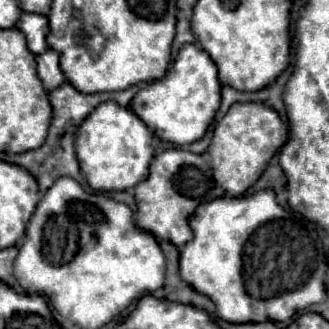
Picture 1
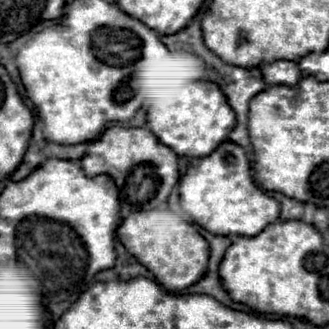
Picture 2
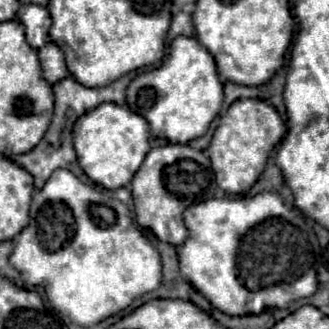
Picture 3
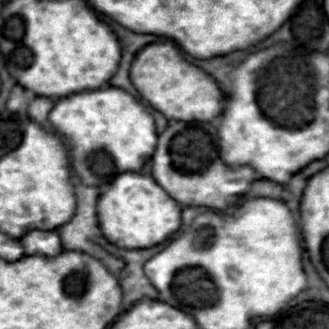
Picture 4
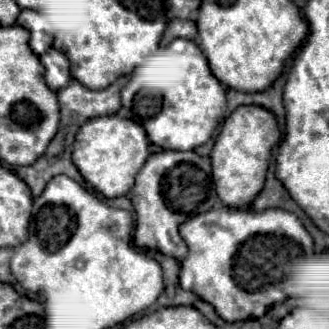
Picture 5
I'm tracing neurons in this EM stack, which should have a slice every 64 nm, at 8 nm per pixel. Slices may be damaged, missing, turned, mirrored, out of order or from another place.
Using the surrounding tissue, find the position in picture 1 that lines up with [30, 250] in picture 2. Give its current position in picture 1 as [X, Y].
[275, 279]

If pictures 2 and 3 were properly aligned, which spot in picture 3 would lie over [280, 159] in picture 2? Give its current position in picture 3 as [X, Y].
[135, 46]

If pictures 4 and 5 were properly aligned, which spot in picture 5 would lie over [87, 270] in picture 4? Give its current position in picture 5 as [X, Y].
[41, 121]

